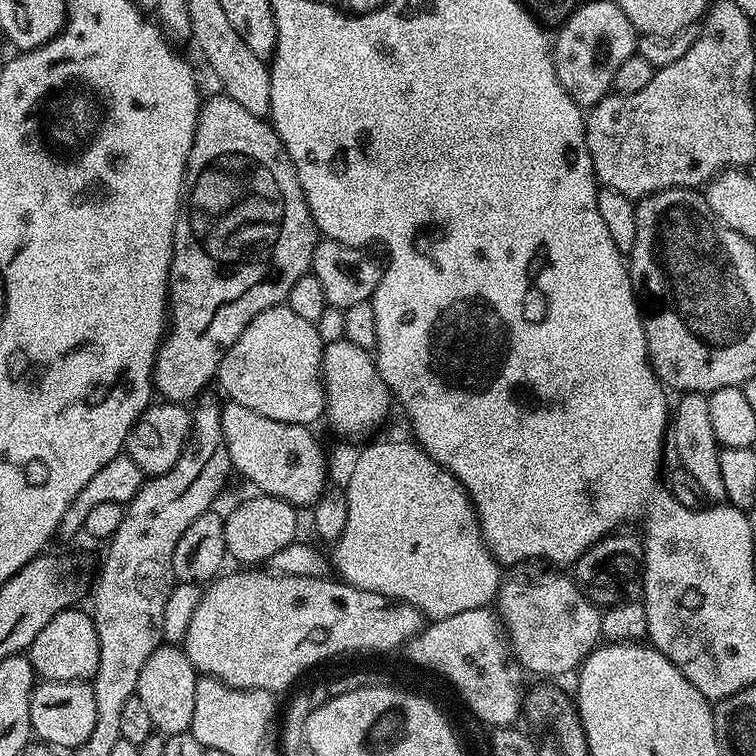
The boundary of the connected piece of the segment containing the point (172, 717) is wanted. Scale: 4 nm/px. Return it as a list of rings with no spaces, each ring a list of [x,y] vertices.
[[[161,643],[160,647],[146,658],[146,666],[142,666],[142,674],[138,674],[136,695],[142,698],[146,710],[150,714],[150,722],[157,733],[165,737],[179,732],[189,731],[194,718],[194,690],[198,673],[190,662],[183,647],[175,643]]]

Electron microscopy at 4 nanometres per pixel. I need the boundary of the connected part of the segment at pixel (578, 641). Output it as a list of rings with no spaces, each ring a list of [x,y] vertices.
[[[524,562],[503,577],[499,592],[494,601],[498,619],[506,633],[512,655],[520,661],[525,673],[536,676],[564,676],[567,672],[575,673],[583,664],[588,653],[601,643],[601,609],[593,604],[571,575],[563,576],[563,571],[540,562]]]

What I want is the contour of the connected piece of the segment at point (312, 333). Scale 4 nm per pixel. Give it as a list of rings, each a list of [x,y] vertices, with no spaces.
[[[287,303],[262,310],[262,314],[238,334],[238,342],[226,350],[220,363],[218,384],[224,387],[229,401],[248,406],[258,414],[278,422],[312,426],[326,412],[320,371],[324,345],[315,323],[294,314]]]

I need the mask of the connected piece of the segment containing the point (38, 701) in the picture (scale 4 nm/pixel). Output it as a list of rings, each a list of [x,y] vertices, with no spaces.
[[[41,679],[33,687],[30,698],[30,726],[35,739],[53,749],[71,750],[82,746],[98,722],[98,702],[94,698],[91,683],[83,680]]]

